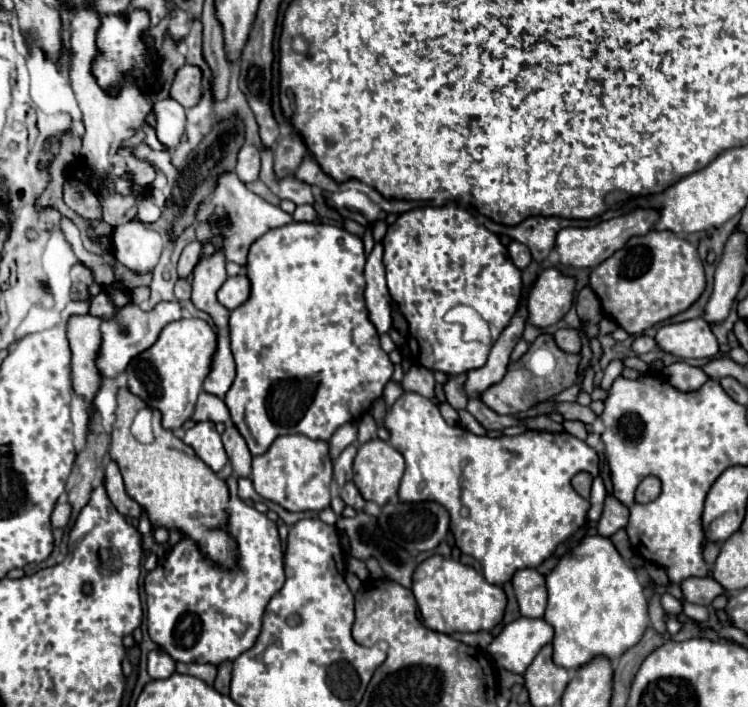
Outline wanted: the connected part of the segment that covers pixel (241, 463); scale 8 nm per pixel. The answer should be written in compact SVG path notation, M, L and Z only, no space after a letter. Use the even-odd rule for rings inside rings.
M229 421L225 423L227 429L223 433L223 445L225 445L225 451L229 455L229 461L233 465L233 471L237 477L249 477L251 475L251 453L247 449L247 443L245 439L241 437L241 433L237 431L237 427Z

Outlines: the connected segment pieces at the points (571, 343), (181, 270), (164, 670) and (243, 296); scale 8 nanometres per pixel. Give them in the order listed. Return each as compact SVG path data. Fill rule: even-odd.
M559 329L559 331L555 331L553 337L555 337L555 343L559 345L559 349L563 349L565 353L581 351L581 341L579 341L577 329Z
M189 241L185 245L185 249L181 251L181 257L179 257L179 265L177 265L177 273L179 273L181 279L187 279L191 275L191 271L197 265L199 253L201 253L201 247L199 247L197 241Z
M155 649L149 653L147 671L151 679L167 679L175 673L175 661L161 649Z
M245 273L237 275L237 277L229 277L223 287L219 289L217 297L219 297L219 303L225 305L229 311L237 309L239 305L243 305L243 301L247 301L251 293L251 283L249 283L249 277Z

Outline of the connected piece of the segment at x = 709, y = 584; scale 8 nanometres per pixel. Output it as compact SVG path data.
M689 577L681 581L681 591L685 601L695 605L711 605L717 595L727 593L713 577Z

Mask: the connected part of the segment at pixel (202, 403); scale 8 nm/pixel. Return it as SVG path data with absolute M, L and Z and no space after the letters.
M201 391L199 395L199 401L195 405L195 413L193 413L193 421L213 421L213 423L219 423L219 421L229 421L229 409L227 405L223 403L223 399L219 397L211 397L211 393L207 391Z

